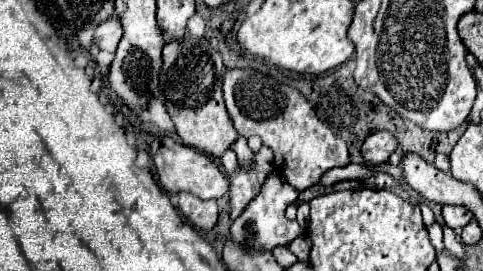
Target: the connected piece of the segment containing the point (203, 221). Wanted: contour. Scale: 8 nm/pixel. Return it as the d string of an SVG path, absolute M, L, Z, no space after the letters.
M189 192L179 194L179 212L193 224L197 230L211 230L217 222L217 200L201 200Z

